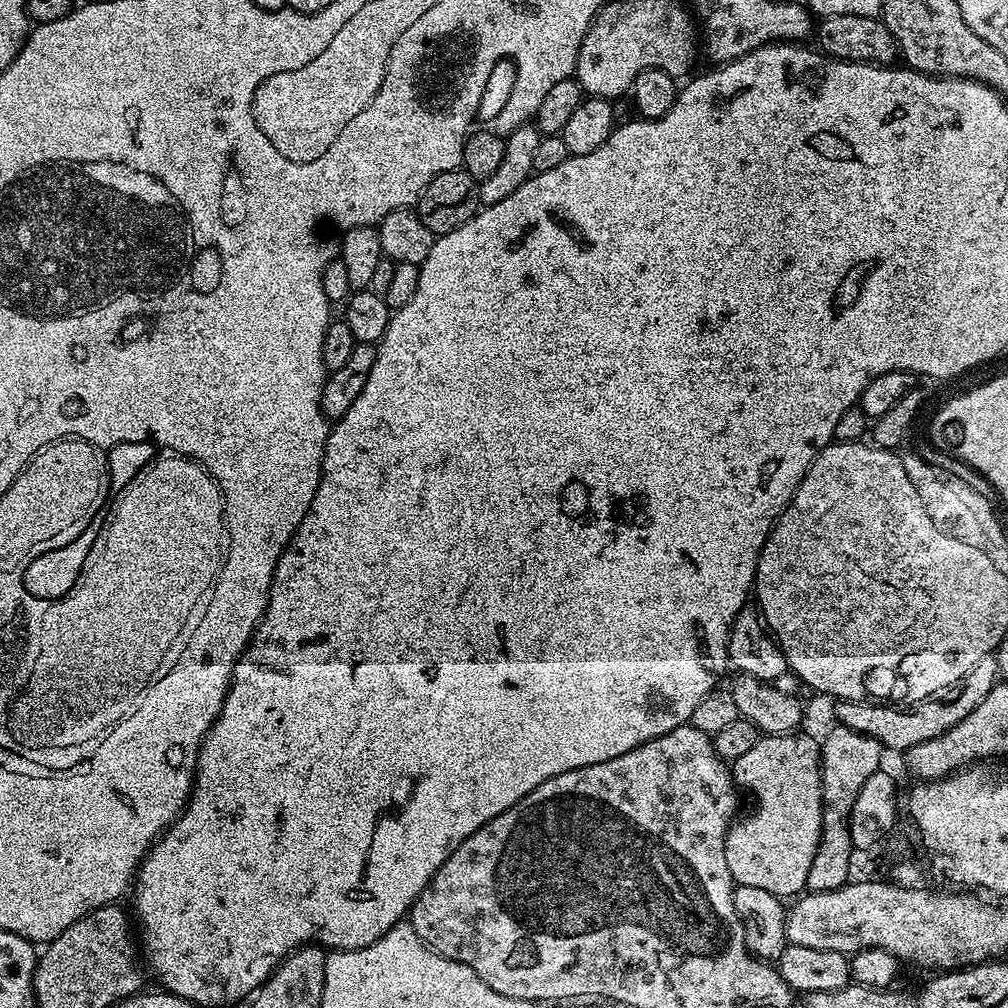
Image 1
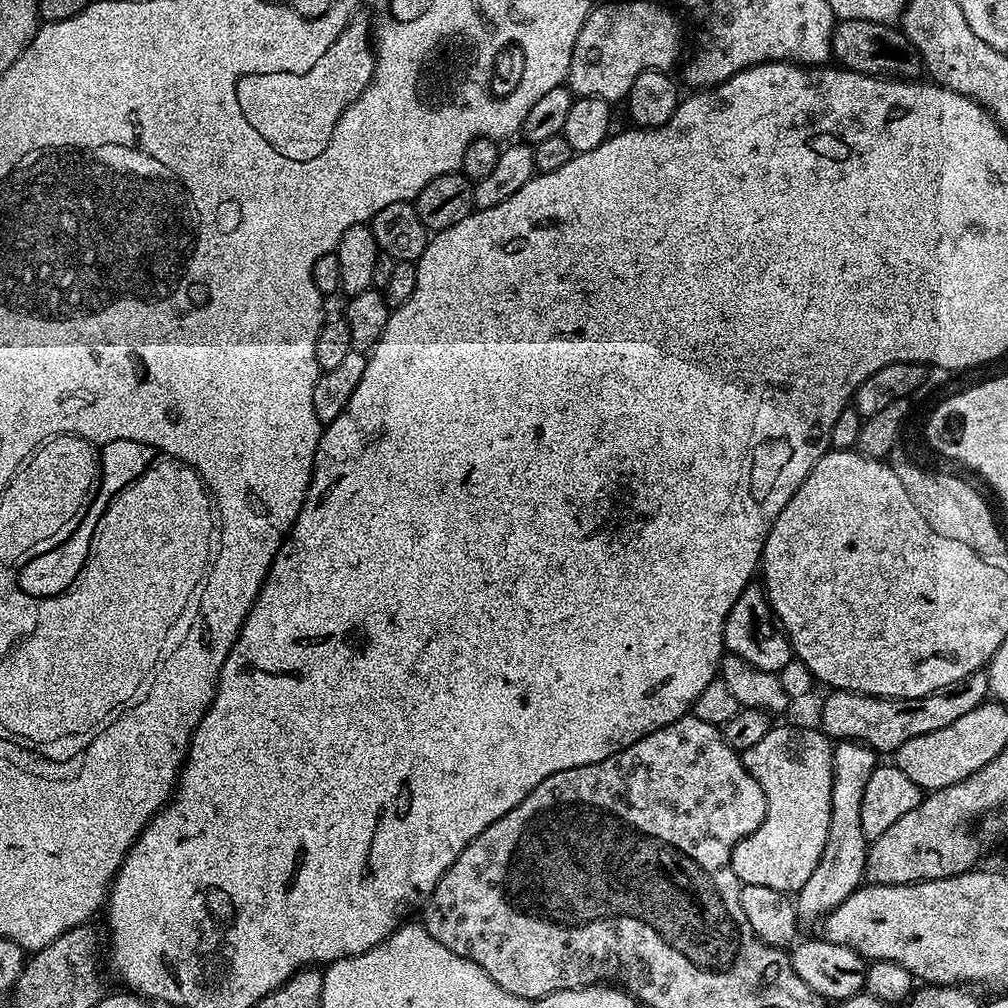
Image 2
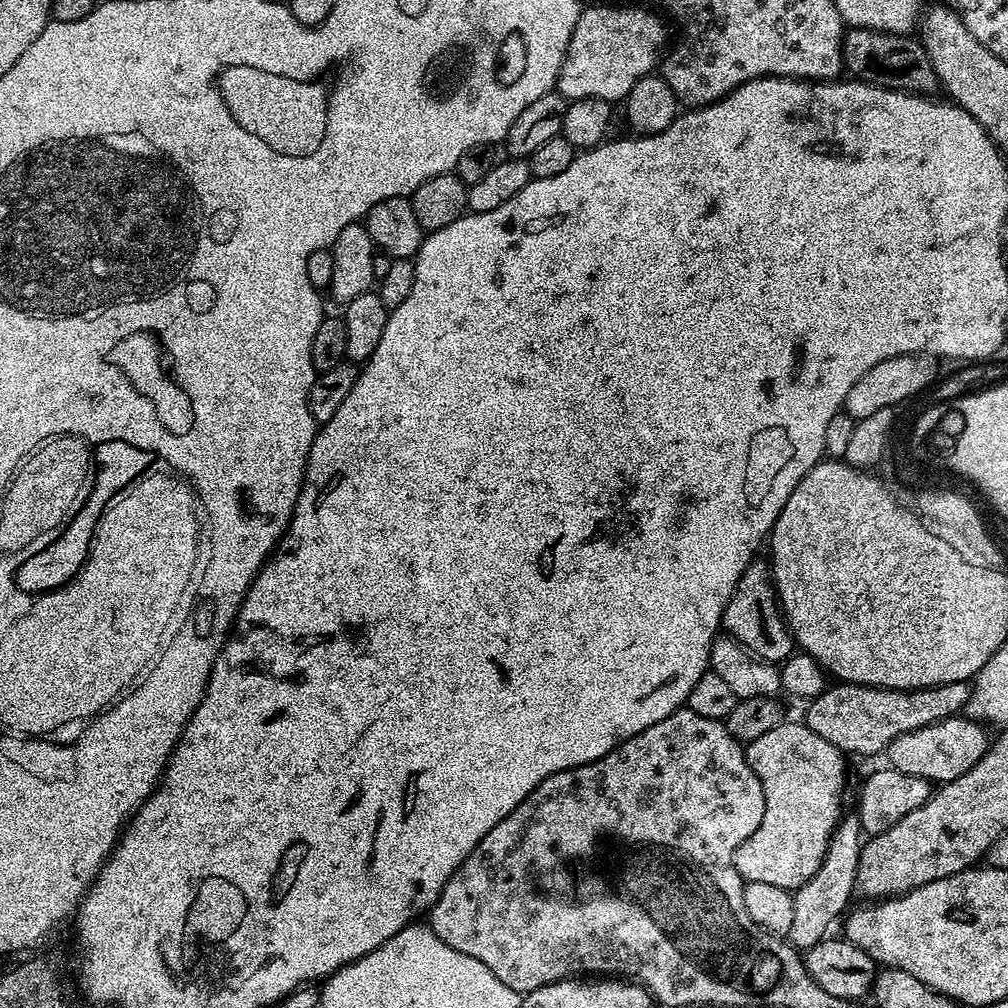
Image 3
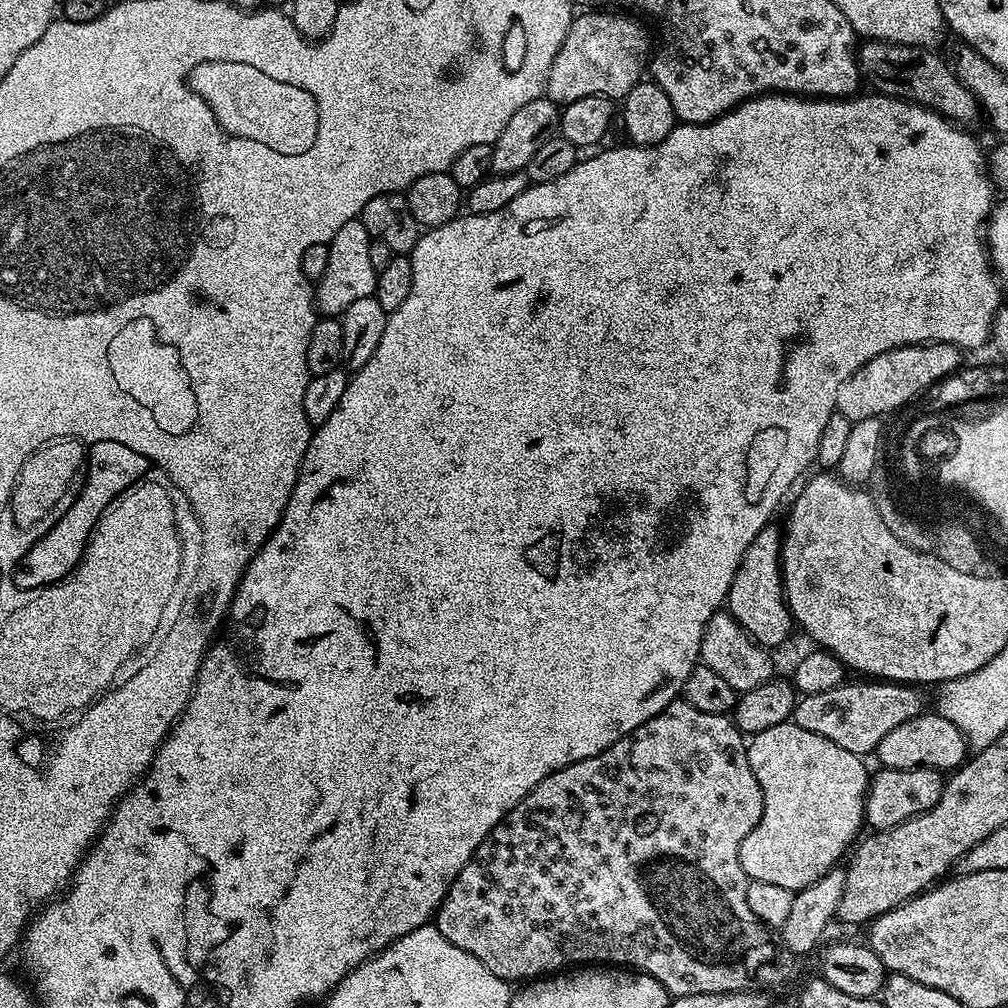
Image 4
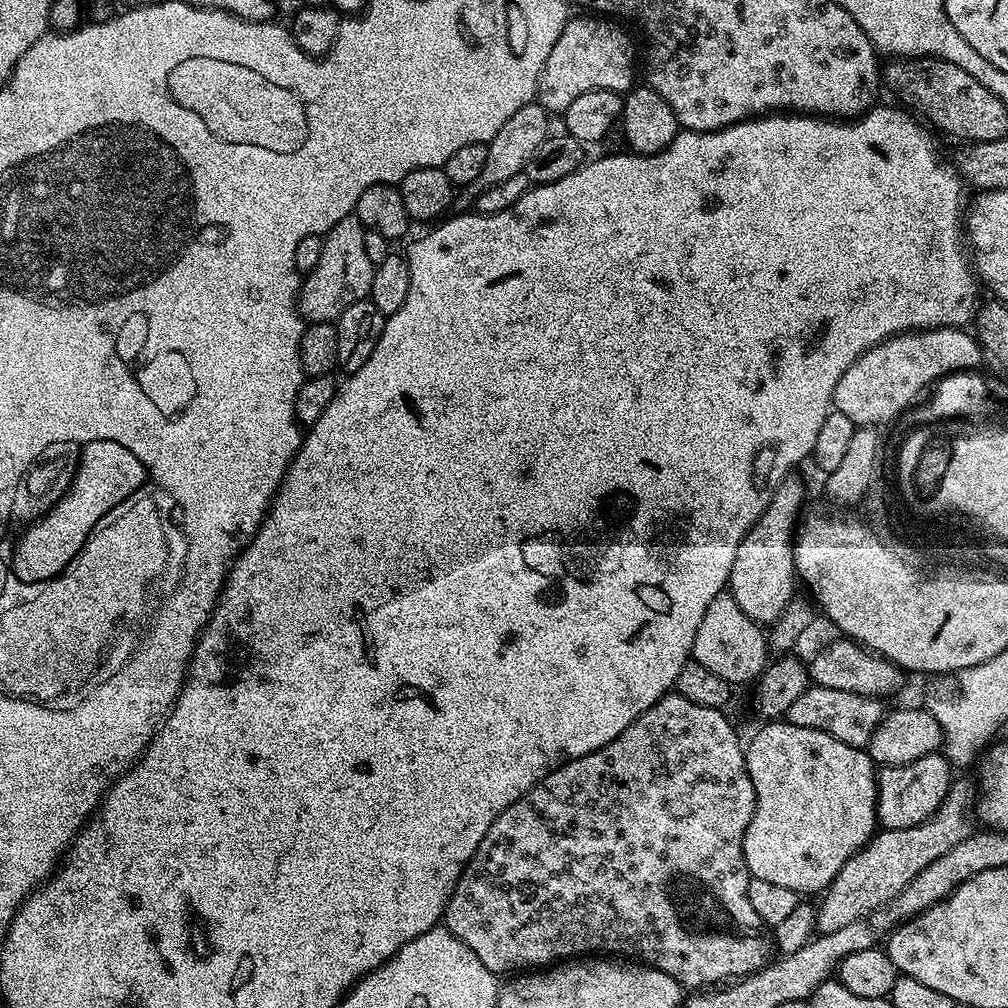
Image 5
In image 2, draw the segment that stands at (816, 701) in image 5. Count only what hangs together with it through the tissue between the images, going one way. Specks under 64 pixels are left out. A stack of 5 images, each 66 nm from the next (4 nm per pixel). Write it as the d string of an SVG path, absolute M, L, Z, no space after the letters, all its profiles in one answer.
M987 671L972 672L966 678L954 682L943 692L932 692L929 696L913 700L892 700L889 696L867 696L857 692L827 693L820 708L820 724L825 736L833 741L854 740L867 744L877 754L895 754L902 742L918 738L918 734L930 734L930 730L942 730L950 722L970 714L978 705L989 699Z

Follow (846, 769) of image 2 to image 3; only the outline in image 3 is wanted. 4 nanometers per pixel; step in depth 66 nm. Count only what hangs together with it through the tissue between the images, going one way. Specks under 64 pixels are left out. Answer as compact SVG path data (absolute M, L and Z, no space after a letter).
M854 814L841 815L840 823L832 831L828 849L822 858L822 866L818 866L816 873L802 887L795 889L792 897L794 922L790 924L786 936L793 948L807 950L818 946L818 942L822 942L829 935L828 927L849 911L853 903L852 896L856 892L861 847L860 820Z

